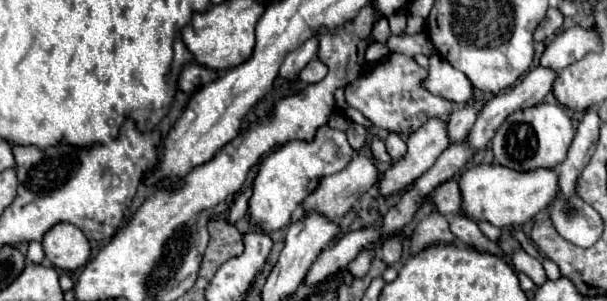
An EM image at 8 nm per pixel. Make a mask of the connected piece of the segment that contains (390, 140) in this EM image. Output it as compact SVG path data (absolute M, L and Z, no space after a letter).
M389 134L387 136L387 152L393 160L401 160L405 156L405 150L407 150L407 144L399 134Z

